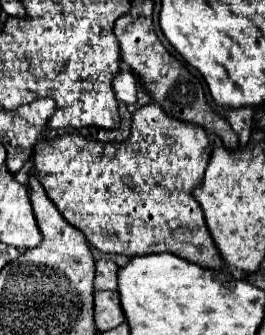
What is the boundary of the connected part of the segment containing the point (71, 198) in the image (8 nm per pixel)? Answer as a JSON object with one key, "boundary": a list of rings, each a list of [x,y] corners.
{"boundary":[[[147,104],[133,114],[131,136],[127,142],[103,144],[97,140],[65,134],[55,140],[41,140],[33,154],[37,178],[49,200],[59,208],[61,216],[71,226],[81,230],[87,242],[99,252],[121,254],[127,258],[171,252],[203,268],[221,270],[221,254],[209,234],[201,206],[191,194],[193,188],[203,180],[209,160],[211,144],[207,132],[197,124],[181,122],[165,114],[159,104]]]}

